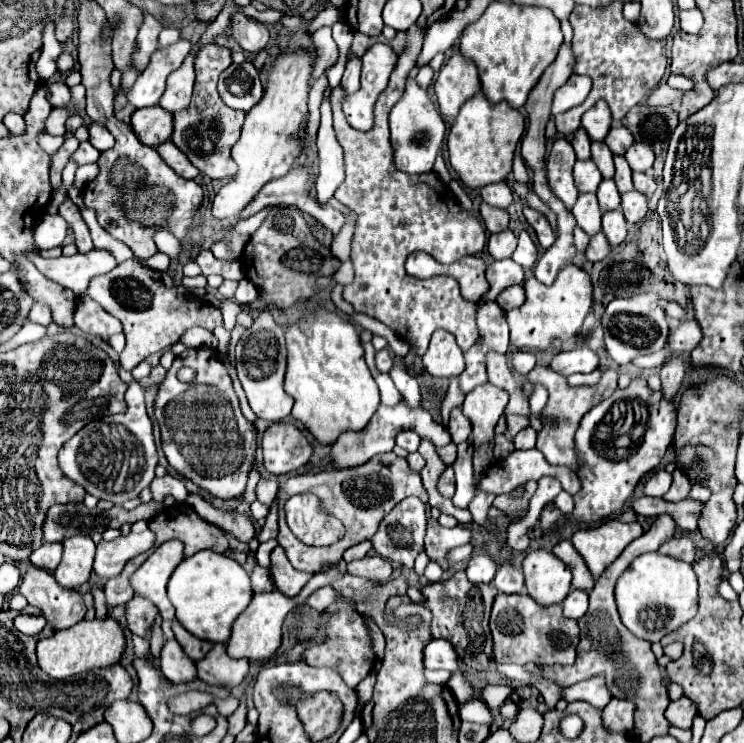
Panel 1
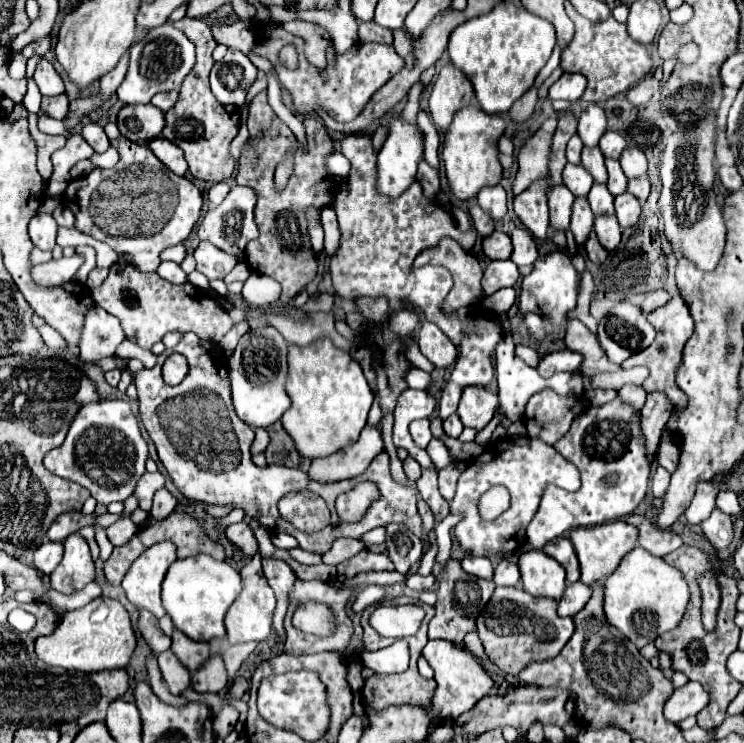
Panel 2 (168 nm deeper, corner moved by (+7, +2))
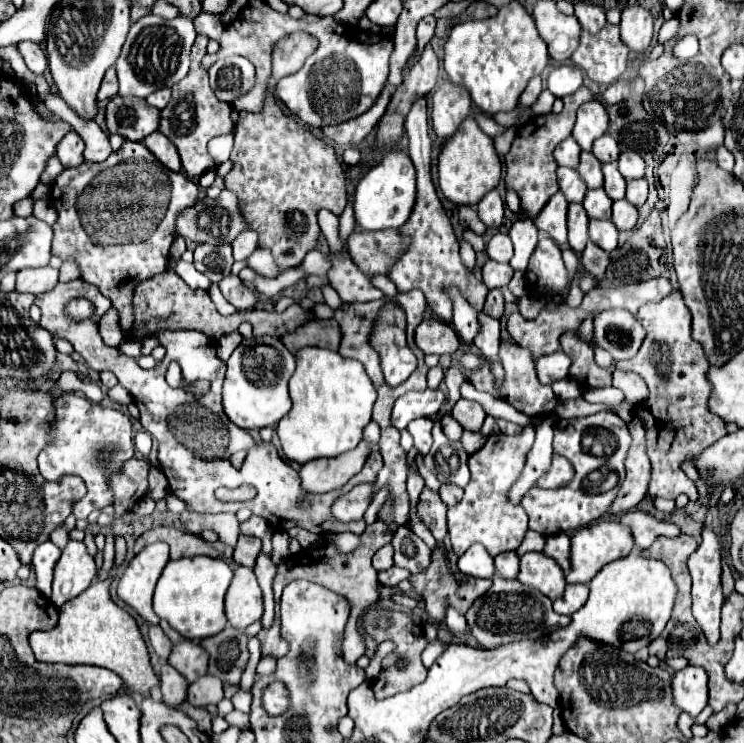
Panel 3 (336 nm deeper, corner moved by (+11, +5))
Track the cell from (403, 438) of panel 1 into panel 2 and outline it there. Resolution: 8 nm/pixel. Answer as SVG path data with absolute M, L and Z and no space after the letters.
M407 388L395 408L395 424L393 424L393 442L397 448L407 448L411 458L421 464L425 470L433 470L433 462L429 454L421 448L417 448L409 434L409 424L417 418L429 418L431 412L437 408L437 400L427 390L411 390Z

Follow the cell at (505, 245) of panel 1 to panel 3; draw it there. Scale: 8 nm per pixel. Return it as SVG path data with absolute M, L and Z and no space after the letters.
M495 233L491 237L491 241L487 243L487 255L493 259L493 261L499 261L499 263L509 263L509 259L513 257L513 245L511 245L511 239L507 233Z

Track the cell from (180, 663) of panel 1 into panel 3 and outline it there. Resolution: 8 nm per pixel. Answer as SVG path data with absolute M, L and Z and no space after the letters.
M167 663L161 667L159 673L159 681L161 681L161 693L163 693L163 701L169 707L177 707L179 703L185 701L187 697L187 681Z

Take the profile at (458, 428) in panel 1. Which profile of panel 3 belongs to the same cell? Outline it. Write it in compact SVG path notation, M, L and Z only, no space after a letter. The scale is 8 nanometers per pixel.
M443 415L443 417L441 417L441 427L443 427L443 433L445 433L451 441L459 441L461 435L463 435L461 425L459 425L451 415Z

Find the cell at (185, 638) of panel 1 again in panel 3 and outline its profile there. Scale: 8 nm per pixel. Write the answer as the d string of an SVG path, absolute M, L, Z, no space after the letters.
M181 641L173 647L169 663L191 683L207 673L207 653L197 641Z

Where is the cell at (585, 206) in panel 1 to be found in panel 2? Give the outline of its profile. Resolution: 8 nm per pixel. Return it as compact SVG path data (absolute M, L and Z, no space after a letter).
M577 198L573 204L573 216L571 216L571 232L577 242L577 246L583 246L589 238L589 232L593 230L593 212L589 208L587 200Z

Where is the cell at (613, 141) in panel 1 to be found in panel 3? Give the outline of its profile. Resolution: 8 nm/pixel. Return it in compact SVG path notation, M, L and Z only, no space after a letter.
M603 135L593 143L593 155L601 163L615 163L619 157L619 145L611 135Z

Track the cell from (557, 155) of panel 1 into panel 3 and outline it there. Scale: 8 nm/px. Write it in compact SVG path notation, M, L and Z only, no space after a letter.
M557 191L545 205L545 209L537 215L537 219L533 221L537 225L539 231L549 233L549 237L553 241L557 241L559 245L567 243L567 199L561 191Z

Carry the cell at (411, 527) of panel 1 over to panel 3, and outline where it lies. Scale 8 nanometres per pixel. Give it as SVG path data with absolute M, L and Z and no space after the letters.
M397 527L391 545L395 549L393 561L397 567L403 567L411 573L421 573L429 565L429 547L409 527Z

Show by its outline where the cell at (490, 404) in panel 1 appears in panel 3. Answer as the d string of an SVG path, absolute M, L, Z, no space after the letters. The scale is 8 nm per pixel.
M459 399L451 411L451 415L461 423L461 427L465 431L479 431L481 425L483 425L483 419L485 419L485 411L479 403L475 401L467 401L467 399Z

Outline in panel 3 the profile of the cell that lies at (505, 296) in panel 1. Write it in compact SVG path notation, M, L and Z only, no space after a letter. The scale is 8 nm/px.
M493 289L493 291L489 291L489 295L487 295L483 313L485 313L485 315L491 315L491 317L495 317L495 319L499 319L499 317L503 315L503 303L505 303L505 301L503 301L501 289Z

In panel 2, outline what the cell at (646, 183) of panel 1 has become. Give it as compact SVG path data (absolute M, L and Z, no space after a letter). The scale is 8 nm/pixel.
M645 176L643 178L635 178L635 180L629 180L627 192L633 194L639 202L647 200L647 196L649 196L649 180Z

